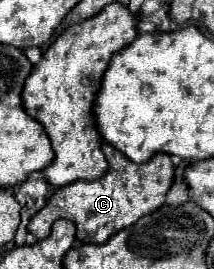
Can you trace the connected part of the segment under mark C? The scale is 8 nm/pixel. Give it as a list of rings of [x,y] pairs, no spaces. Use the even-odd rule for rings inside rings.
[[[103,143],[103,153],[109,161],[109,169],[103,177],[95,181],[75,181],[71,185],[59,187],[47,201],[47,205],[31,219],[29,231],[41,241],[49,237],[51,225],[57,219],[69,219],[77,227],[77,239],[81,243],[105,243],[117,231],[133,225],[143,215],[153,213],[165,203],[165,195],[173,183],[173,163],[169,155],[153,155],[143,165],[129,161],[113,145]]]

